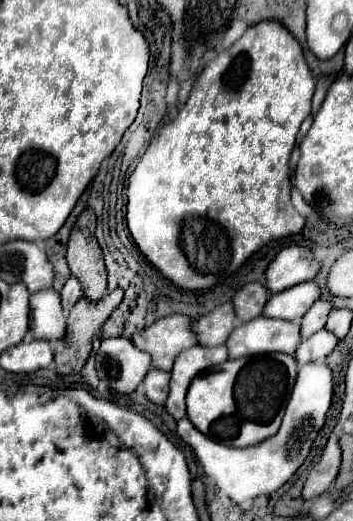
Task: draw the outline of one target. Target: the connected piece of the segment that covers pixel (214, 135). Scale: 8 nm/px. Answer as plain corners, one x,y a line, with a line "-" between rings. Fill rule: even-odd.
260,21
260,23
252,25
230,49
222,51
214,61
210,61
204,67
204,71
198,75
198,79
196,79
196,83
190,91
190,97
188,97
186,105
180,107
176,119
166,123
160,129
160,133
154,137
154,141
148,145
146,153
142,155
140,163
136,165
136,169
134,169
134,173
130,175
130,181
128,181
126,221
128,221
130,235
132,235
134,243
138,245
138,249
176,287
188,289
188,291
200,291
200,289
216,287
222,279
232,275
242,263
246,263
258,249
262,249
270,241
290,237
290,235
296,235
296,233
302,231
304,217
290,203
292,185
290,185
290,165
288,165
288,161
290,161
290,153
292,153
294,143
296,143
296,133
298,133
302,121
306,119
306,115
310,115
312,95
314,95
314,77
312,77
312,73
310,73
310,69
304,61
302,47
294,39
294,35
286,27
282,27
278,21
-
186,247
192,249
192,261
188,259

